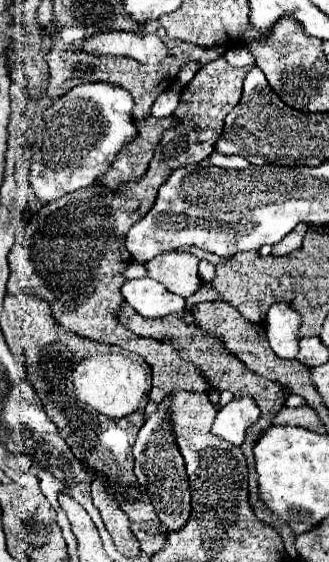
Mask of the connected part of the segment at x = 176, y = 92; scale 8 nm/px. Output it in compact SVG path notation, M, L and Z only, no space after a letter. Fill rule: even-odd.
M173 84L173 88L165 90L165 92L157 98L157 102L153 104L153 116L157 116L157 118L171 116L173 110L177 108L179 98L181 98L181 90L183 90L181 84Z

